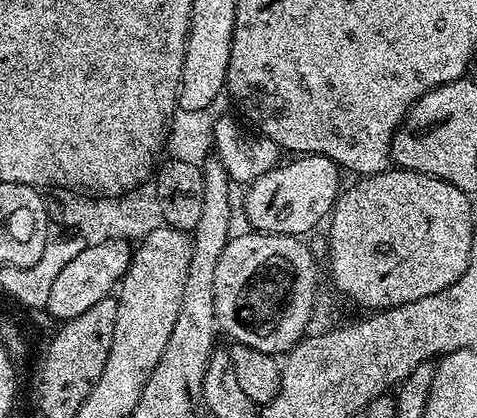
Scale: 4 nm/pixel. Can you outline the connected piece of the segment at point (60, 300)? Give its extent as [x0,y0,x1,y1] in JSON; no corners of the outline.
[45,239,133,320]

